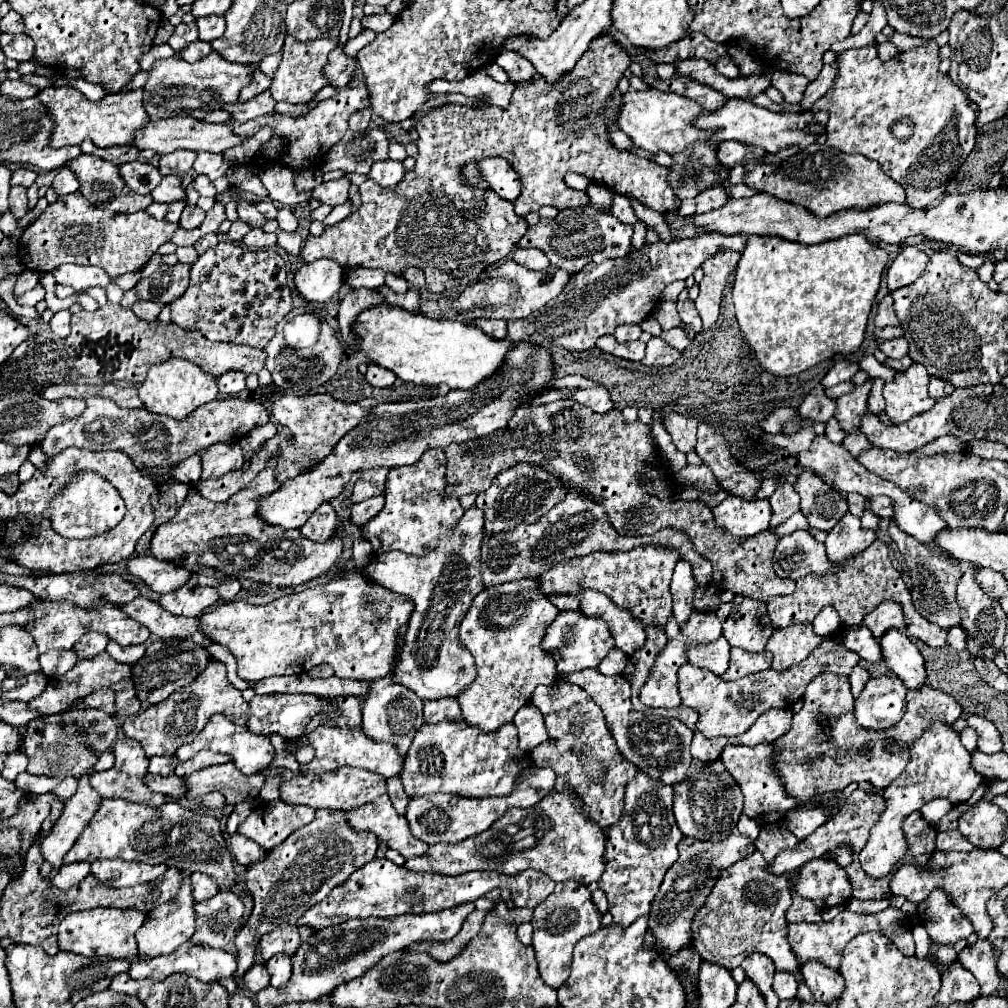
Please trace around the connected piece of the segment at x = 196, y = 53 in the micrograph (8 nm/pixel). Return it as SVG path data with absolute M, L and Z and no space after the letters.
M193 41L193 43L189 43L183 51L181 51L181 57L185 59L185 61L197 61L197 59L201 59L201 57L205 57L205 55L209 55L211 53L211 45L209 43L205 43L205 41Z

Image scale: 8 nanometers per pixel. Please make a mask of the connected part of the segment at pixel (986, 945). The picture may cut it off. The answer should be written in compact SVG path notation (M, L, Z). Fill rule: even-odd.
M979 939L973 945L973 952L972 949L965 948L959 960L979 981L981 995L991 995L993 991L997 991L997 987L1001 983L1001 975L997 971L997 961L993 957L993 947L988 940ZM965 952L966 957L964 957Z

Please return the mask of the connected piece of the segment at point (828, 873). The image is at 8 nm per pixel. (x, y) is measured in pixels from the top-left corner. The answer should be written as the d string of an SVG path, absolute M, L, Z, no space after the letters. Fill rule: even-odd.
M811 859L795 877L795 891L811 899L819 909L845 905L851 899L851 883L845 869L831 859Z

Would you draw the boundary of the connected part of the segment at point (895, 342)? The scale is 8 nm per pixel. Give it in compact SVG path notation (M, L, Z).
M903 337L899 339L889 339L889 341L881 341L879 343L879 349L891 357L891 359L901 359L903 355L907 355L907 343Z

